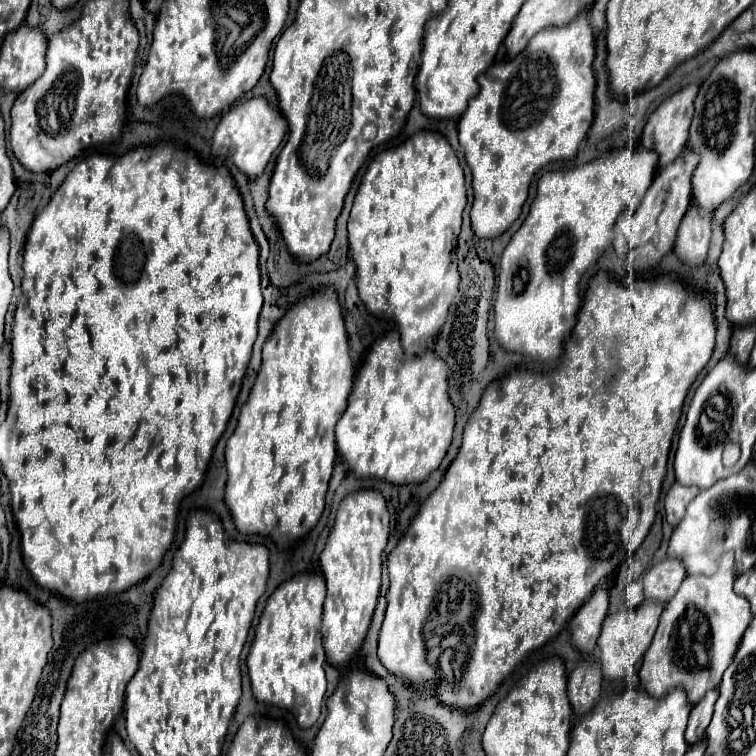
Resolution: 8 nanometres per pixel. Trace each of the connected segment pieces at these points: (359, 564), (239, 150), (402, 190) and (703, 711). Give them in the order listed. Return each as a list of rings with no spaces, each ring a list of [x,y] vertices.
[[[359,490],[339,506],[335,526],[321,554],[321,570],[327,584],[323,608],[323,648],[331,666],[343,668],[363,646],[381,586],[381,554],[389,536],[389,512],[377,490]]]
[[[251,98],[229,112],[221,116],[221,122],[215,128],[213,134],[213,144],[211,144],[211,154],[213,156],[227,156],[233,160],[233,164],[247,174],[249,178],[261,176],[269,160],[273,158],[273,152],[279,148],[283,136],[287,134],[287,122],[285,118],[269,106],[265,98]]]
[[[417,132],[402,144],[377,154],[355,194],[347,230],[351,256],[357,266],[359,298],[373,316],[395,322],[401,334],[401,348],[407,354],[419,354],[429,348],[429,342],[441,332],[451,300],[459,290],[455,240],[461,230],[465,204],[463,168],[455,150],[439,132]]]
[[[711,690],[711,692],[707,692],[707,696],[697,706],[693,706],[691,716],[689,716],[689,724],[687,724],[687,732],[685,732],[685,738],[691,746],[705,738],[705,730],[711,722],[713,706],[715,706],[717,698],[719,698],[719,692]]]

